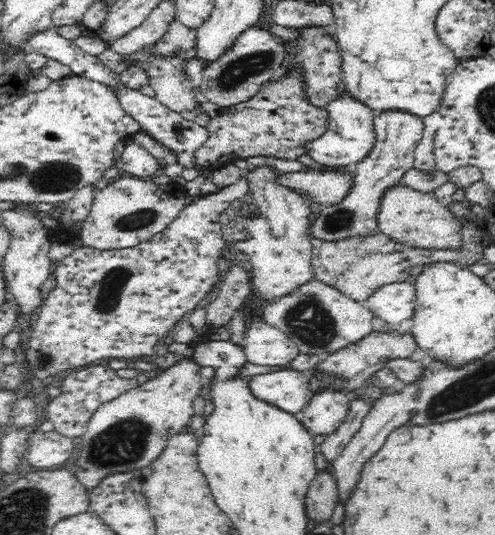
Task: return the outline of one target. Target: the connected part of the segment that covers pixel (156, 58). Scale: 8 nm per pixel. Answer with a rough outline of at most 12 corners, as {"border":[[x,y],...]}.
{"border":[[154,44],[126,57],[145,71],[154,98],[171,111],[202,101],[186,74],[185,51],[156,55]]}

